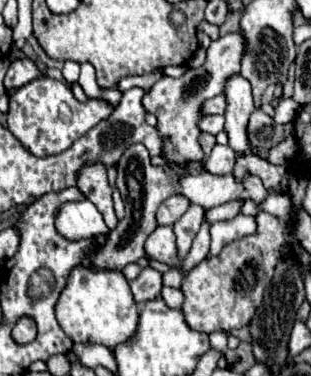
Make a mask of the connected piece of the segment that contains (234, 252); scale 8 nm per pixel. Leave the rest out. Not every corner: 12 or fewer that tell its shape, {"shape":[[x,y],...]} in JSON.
{"shape":[[257,214],[183,280],[205,334],[247,326],[281,258],[285,224]]}

